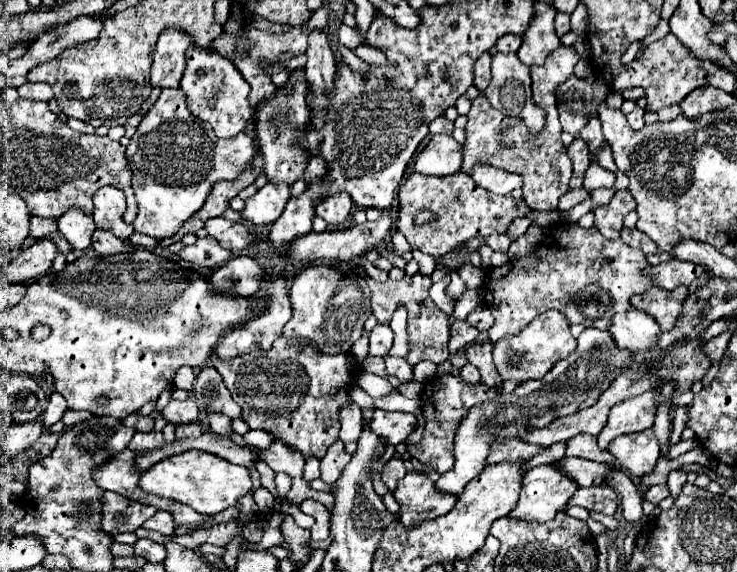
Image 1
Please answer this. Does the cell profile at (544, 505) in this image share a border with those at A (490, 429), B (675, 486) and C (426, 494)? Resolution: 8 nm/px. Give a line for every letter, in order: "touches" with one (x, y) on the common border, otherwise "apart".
A: apart
B: apart
C: apart

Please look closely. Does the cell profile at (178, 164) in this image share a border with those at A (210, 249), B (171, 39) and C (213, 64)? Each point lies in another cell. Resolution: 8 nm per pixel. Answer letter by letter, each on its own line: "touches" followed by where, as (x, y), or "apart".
A: apart
B: touches (171, 87)
C: touches (204, 120)

